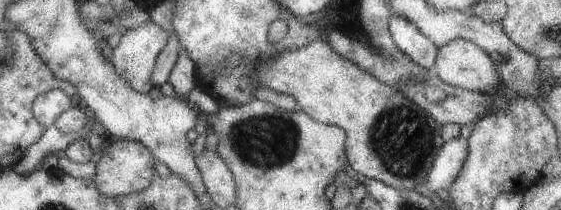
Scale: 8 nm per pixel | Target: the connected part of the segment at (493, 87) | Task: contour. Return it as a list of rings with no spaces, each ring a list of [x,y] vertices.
[[[453,40],[441,46],[435,55],[435,65],[431,69],[433,75],[452,86],[481,93],[502,92],[498,88],[502,79],[495,62],[486,51],[467,40]]]

